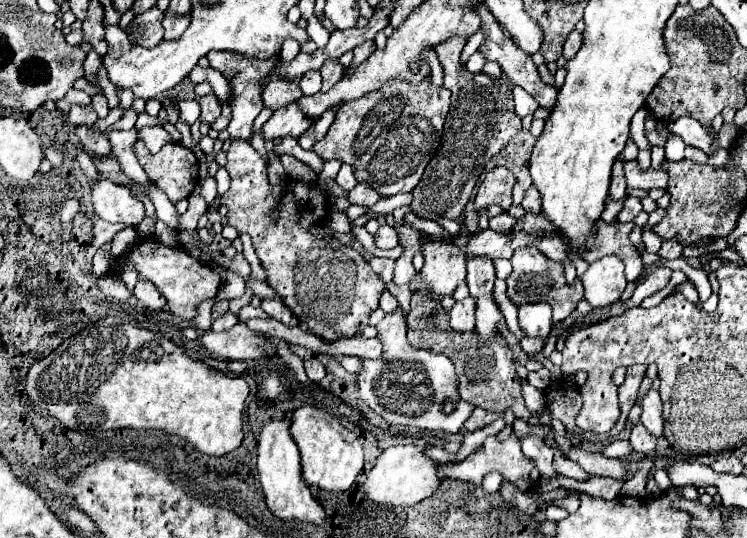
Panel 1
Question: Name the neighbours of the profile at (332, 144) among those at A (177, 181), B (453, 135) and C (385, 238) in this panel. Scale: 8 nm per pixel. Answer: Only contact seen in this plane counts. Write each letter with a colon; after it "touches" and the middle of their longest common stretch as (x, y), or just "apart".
A: apart
B: touches (440, 136)
C: apart

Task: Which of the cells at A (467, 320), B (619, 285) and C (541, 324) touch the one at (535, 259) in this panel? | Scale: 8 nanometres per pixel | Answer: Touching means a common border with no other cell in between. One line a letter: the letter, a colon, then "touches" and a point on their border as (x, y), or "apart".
A: apart
B: touches (582, 288)
C: touches (540, 302)

